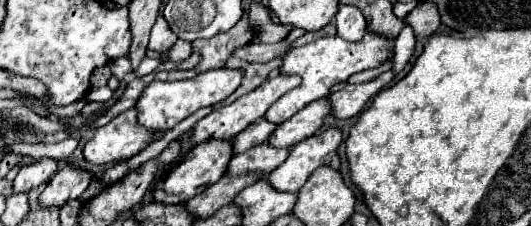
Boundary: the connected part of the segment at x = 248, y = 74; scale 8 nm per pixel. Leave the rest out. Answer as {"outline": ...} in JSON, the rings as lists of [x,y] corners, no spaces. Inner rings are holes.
{"outline":[[[229,58],[227,60],[227,68],[237,68],[243,72],[243,80],[241,80],[241,86],[233,92],[233,96],[229,96],[223,102],[217,103],[212,106],[212,110],[229,105],[239,96],[255,90],[259,84],[263,84],[263,80],[269,78],[269,74],[281,66],[281,60],[275,60],[275,62],[267,62],[267,64],[249,64],[245,60],[239,60],[239,58]]]}

